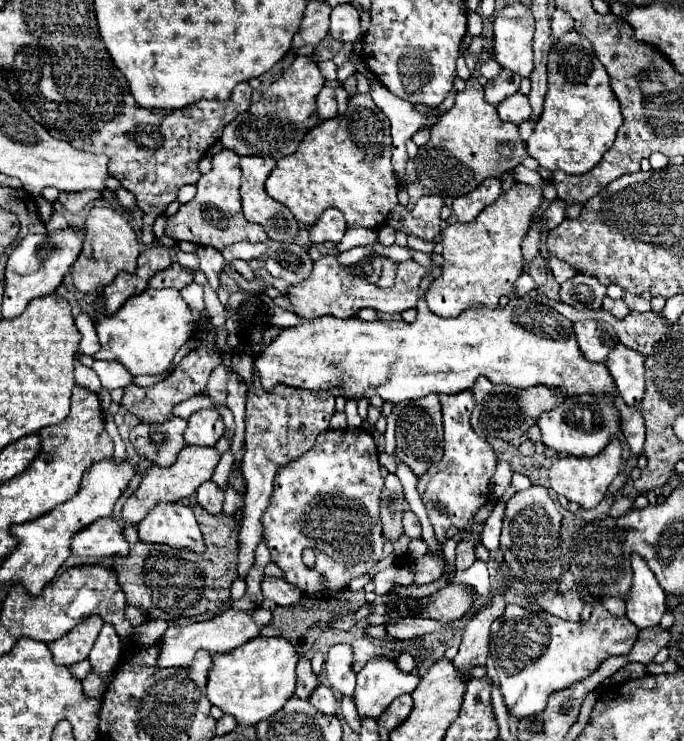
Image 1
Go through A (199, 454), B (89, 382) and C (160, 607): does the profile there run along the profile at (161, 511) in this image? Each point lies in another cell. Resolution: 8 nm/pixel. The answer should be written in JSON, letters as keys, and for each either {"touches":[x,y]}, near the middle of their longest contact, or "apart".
{"A":{"touches":[155,506]},"B":"apart","C":{"touches":[176,547]}}

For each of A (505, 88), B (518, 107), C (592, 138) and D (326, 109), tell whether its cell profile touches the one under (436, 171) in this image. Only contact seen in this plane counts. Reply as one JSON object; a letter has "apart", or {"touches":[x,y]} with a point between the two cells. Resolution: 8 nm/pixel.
{"A":{"touches":[486,99]},"B":{"touches":[503,120]},"C":{"touches":[527,150]},"D":"apart"}

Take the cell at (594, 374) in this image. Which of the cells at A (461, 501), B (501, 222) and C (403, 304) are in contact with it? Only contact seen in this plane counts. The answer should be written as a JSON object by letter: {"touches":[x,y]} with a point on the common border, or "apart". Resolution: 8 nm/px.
{"A":{"touches":[455,392]},"B":{"touches":[455,316]},"C":{"touches":[421,280]}}

